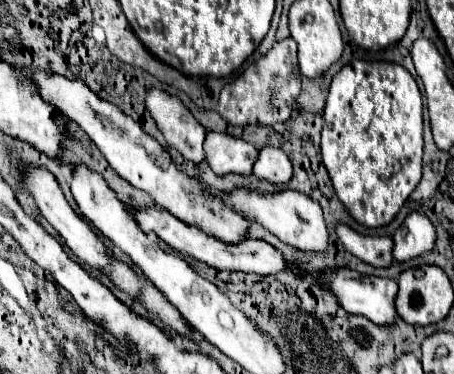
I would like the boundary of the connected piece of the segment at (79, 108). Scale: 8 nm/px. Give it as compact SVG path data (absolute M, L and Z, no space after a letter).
M24 69L22 73L38 83L44 99L50 99L50 103L58 103L58 107L62 107L62 113L70 121L76 121L88 133L110 167L132 187L148 193L158 205L166 207L172 215L178 215L178 219L186 219L188 223L204 227L208 235L216 235L224 243L240 243L248 235L250 225L244 215L226 207L220 195L212 193L210 187L204 185L198 177L190 177L180 167L176 167L168 151L154 137L150 137L140 123L118 111L118 107L114 107L112 103L100 99L86 87L86 83L28 69Z

